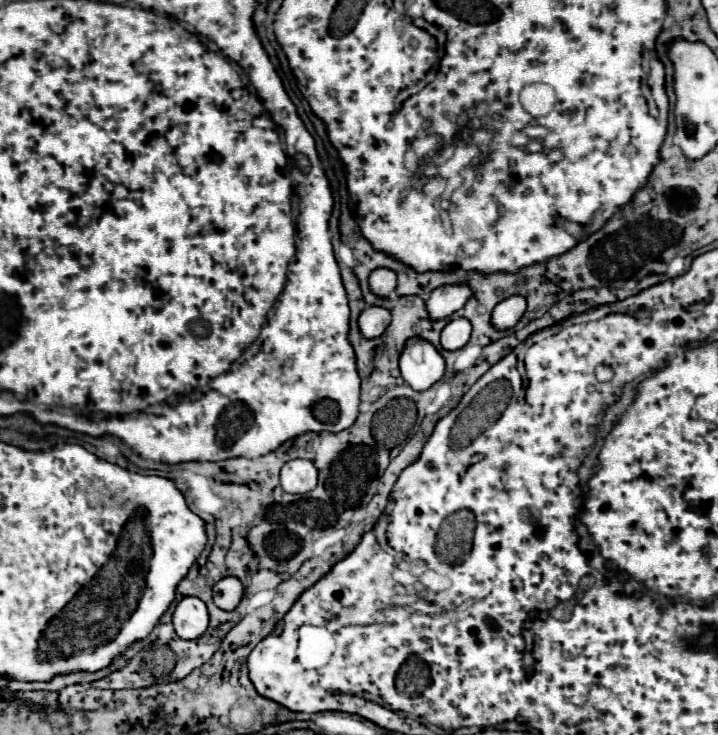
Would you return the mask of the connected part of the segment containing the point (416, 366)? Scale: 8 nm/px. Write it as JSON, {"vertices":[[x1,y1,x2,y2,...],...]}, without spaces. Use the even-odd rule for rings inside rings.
{"vertices":[[424,339,406,343,400,355,400,371,414,391,426,391,444,375,444,357]]}

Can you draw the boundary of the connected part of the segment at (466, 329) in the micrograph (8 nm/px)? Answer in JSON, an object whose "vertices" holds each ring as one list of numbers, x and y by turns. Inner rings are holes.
{"vertices":[[452,319,442,329,442,337,440,337,442,347,446,351,456,351,456,349,464,347,470,339,470,329,472,329,472,325,468,323,468,319]]}

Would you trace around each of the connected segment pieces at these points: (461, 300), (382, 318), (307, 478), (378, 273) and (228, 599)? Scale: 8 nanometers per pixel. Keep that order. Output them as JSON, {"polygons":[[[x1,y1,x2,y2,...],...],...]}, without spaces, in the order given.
{"polygons":[[[446,285,434,289,426,297,426,311,430,319,446,319,454,311,458,311,470,297,470,289,466,285]],[[368,307,360,313,358,317,358,327,360,327,360,333,366,337,366,339,376,339,380,337,388,323,390,323,390,311,382,309,382,307]],[[292,459,280,471,280,485,286,493,308,493,316,487,318,469,308,459]],[[376,269,370,275,370,291,378,297,388,297,396,289,396,273,390,269]],[[224,577,214,585,214,603,224,611,234,611,242,595,242,583,236,577]]]}

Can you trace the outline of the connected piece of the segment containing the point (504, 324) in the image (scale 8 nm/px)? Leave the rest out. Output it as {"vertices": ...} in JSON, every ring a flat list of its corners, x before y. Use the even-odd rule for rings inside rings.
{"vertices":[[512,295,494,307,490,323,498,331,512,329,520,321,524,311,526,311,526,299,520,295]]}

